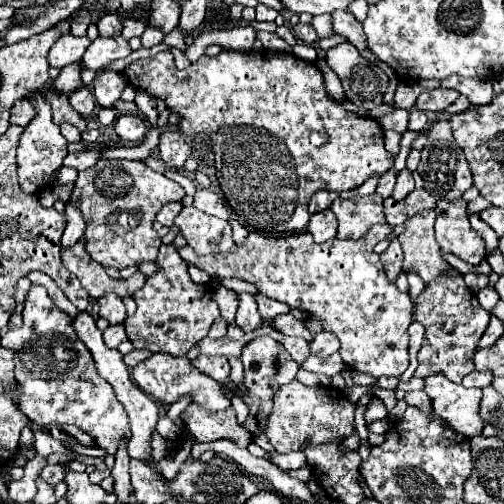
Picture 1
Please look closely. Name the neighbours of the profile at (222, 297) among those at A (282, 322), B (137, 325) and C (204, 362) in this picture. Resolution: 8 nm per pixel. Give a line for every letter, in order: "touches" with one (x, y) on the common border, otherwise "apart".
A: apart
B: touches (214, 301)
C: apart

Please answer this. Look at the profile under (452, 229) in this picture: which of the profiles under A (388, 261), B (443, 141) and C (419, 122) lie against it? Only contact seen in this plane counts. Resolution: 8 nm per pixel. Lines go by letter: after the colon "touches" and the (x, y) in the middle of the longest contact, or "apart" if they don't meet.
A: apart
B: touches (449, 198)
C: apart

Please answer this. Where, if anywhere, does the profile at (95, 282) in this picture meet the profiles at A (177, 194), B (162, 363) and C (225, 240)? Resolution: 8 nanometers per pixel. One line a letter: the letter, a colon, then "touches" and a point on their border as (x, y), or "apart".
A: touches (91, 256)
B: apart
C: apart

